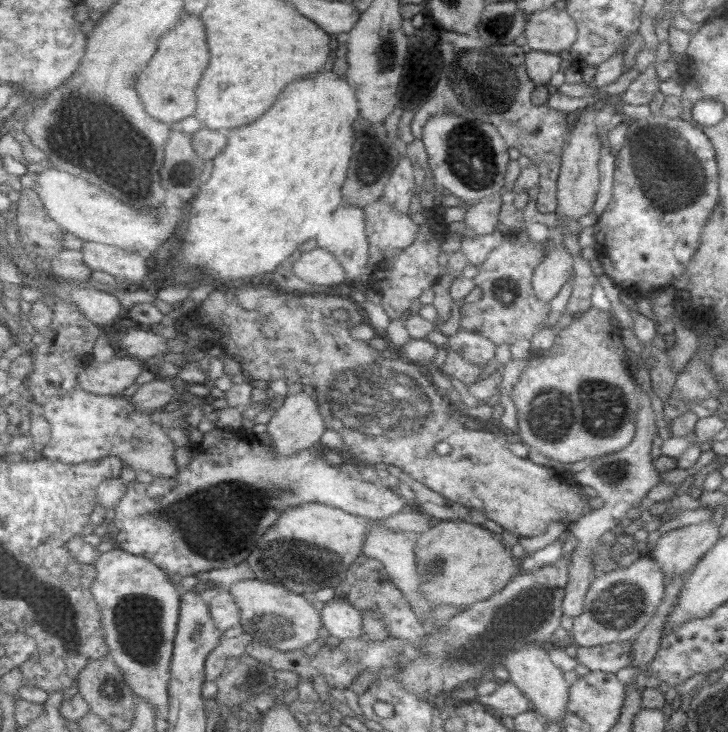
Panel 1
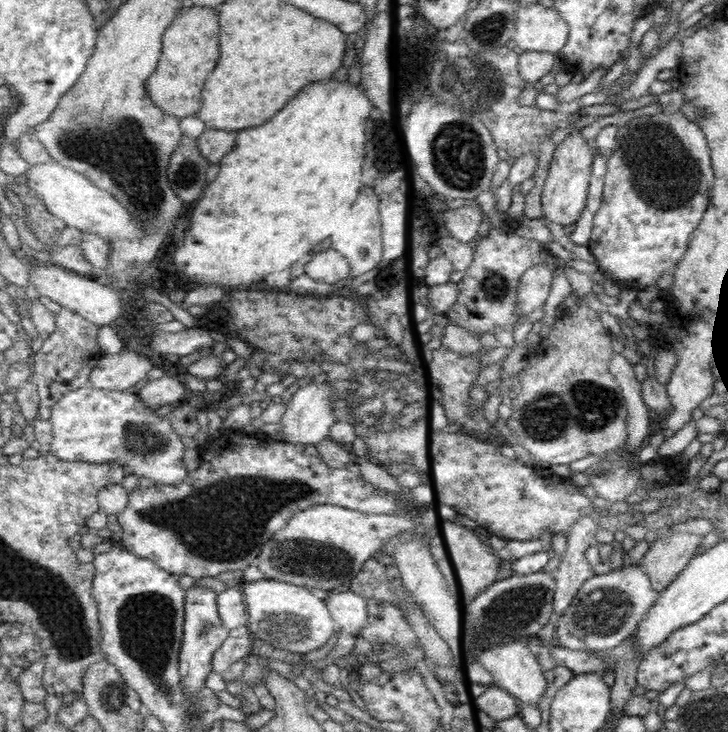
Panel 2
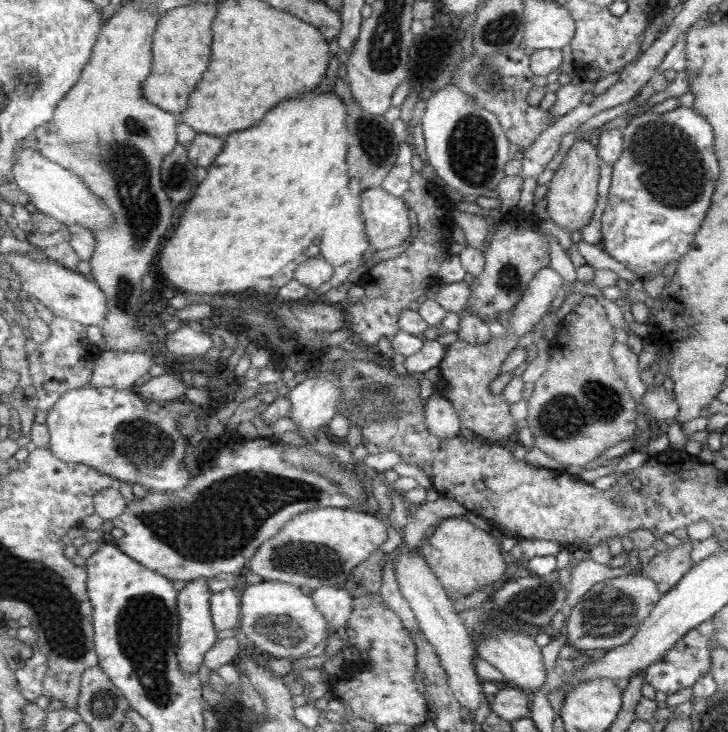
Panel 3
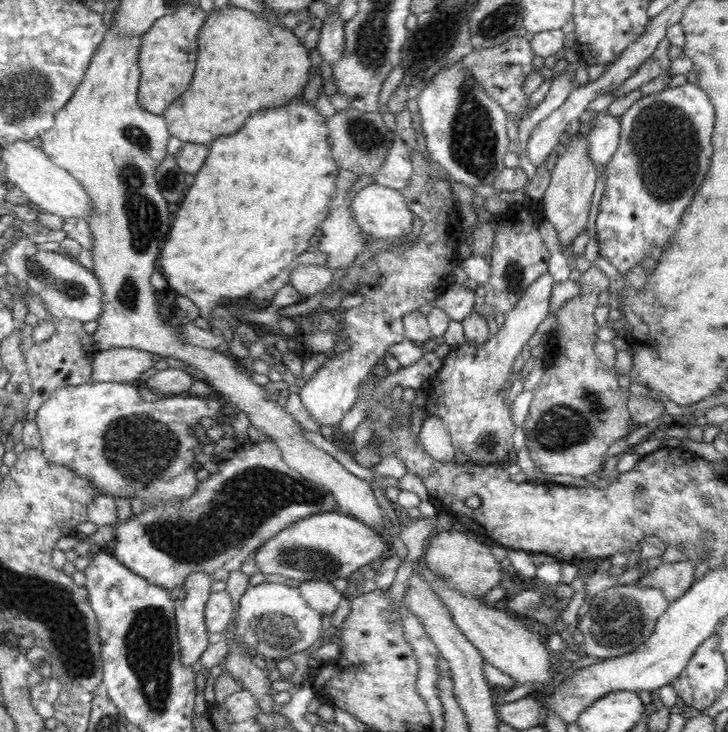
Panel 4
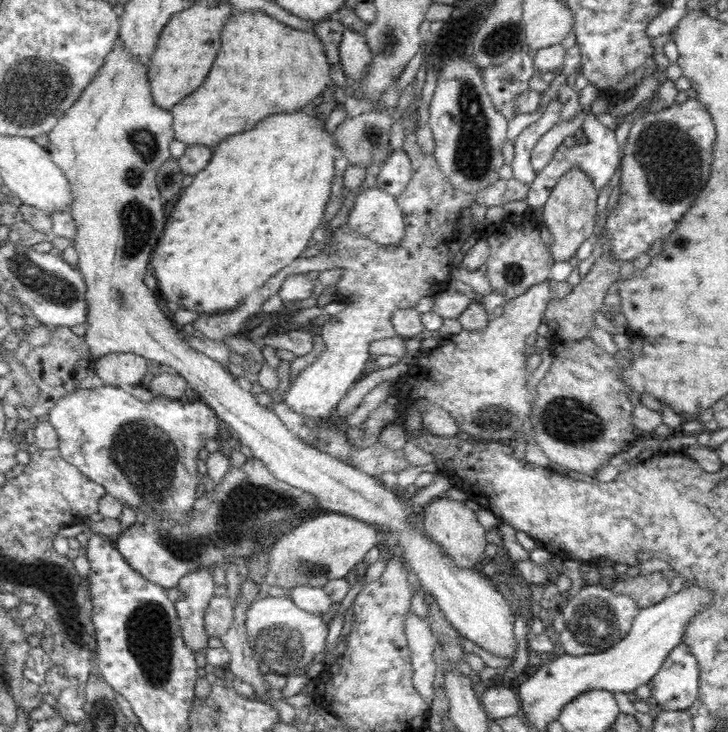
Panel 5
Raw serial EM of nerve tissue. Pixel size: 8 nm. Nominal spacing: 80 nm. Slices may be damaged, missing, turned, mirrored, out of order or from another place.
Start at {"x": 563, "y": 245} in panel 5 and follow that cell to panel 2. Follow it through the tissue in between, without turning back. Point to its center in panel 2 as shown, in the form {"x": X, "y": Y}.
{"x": 568, "y": 189}

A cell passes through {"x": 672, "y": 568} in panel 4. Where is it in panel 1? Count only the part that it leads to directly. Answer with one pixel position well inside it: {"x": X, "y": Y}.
{"x": 678, "y": 551}

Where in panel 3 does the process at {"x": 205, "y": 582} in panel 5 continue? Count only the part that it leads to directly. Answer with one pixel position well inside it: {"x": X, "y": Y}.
{"x": 198, "y": 633}

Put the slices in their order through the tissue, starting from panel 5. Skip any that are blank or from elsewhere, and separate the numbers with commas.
5, 4, 3, 2, 1

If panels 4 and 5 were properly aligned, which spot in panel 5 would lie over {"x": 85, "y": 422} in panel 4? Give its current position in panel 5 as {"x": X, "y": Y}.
{"x": 96, "y": 424}

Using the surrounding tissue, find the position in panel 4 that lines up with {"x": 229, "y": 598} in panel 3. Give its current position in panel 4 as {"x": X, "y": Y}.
{"x": 225, "y": 600}

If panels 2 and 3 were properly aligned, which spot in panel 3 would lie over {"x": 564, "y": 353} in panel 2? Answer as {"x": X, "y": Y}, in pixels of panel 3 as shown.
{"x": 574, "y": 352}

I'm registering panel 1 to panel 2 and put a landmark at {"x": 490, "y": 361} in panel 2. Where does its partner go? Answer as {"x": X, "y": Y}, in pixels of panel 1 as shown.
{"x": 502, "y": 359}

